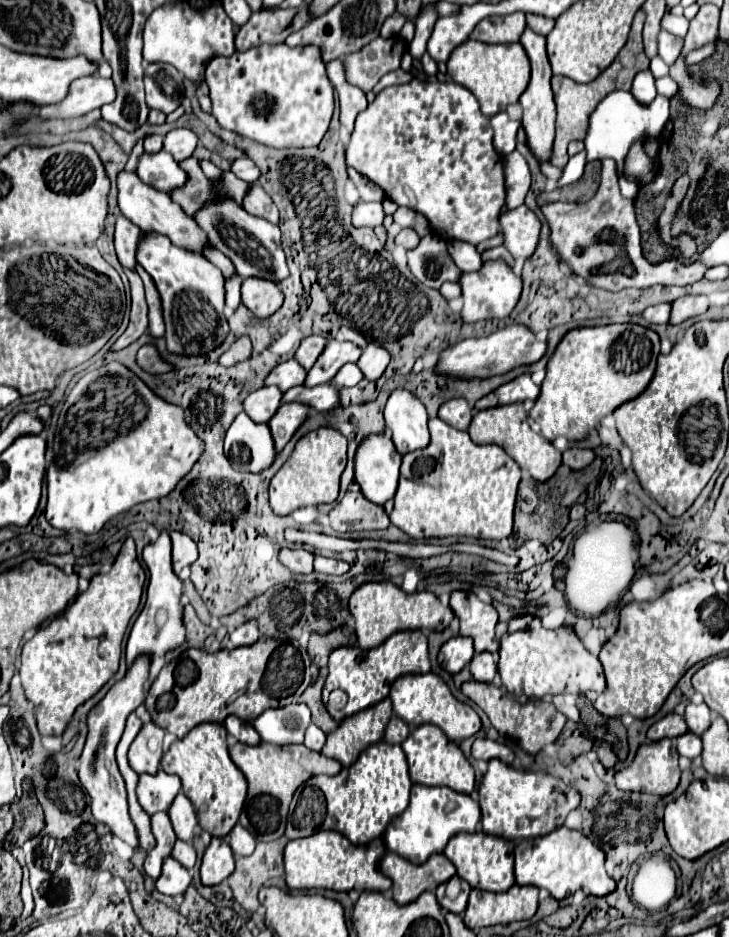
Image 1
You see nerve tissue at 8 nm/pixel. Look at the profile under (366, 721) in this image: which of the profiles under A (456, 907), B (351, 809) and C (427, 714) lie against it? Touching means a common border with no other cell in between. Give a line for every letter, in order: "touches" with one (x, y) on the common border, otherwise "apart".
A: apart
B: touches (361, 753)
C: touches (391, 705)

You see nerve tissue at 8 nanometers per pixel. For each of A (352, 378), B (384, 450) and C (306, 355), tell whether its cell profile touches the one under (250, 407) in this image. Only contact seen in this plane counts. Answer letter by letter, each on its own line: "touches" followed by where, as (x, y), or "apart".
A: apart
B: apart
C: apart

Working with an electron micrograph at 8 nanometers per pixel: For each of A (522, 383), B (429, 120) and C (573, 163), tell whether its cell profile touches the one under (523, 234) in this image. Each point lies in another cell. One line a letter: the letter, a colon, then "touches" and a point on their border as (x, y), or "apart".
A: apart
B: touches (498, 222)
C: apart

